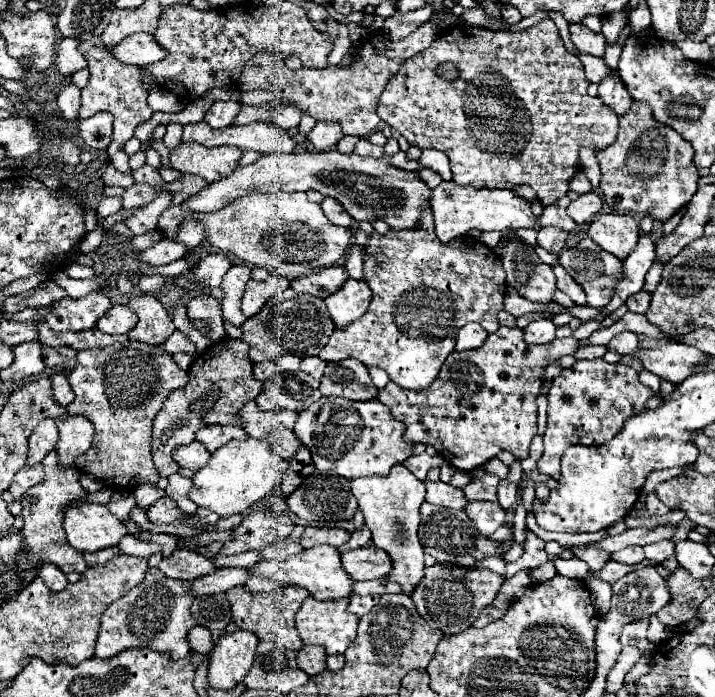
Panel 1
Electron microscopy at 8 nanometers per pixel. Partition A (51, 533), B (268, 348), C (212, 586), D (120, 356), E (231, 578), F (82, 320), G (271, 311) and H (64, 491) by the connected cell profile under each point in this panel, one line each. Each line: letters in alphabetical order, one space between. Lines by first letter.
A H
B G
C E
D
F

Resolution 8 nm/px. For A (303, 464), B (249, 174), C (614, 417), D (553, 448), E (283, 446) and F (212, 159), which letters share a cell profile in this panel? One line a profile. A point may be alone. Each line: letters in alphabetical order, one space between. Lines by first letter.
A
B
C D
E
F

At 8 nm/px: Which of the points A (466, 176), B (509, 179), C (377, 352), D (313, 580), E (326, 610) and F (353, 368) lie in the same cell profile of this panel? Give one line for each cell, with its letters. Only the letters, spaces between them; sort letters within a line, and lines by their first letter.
A B
C
D
E
F

